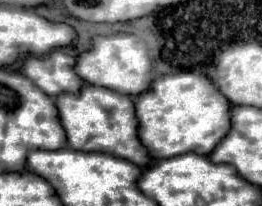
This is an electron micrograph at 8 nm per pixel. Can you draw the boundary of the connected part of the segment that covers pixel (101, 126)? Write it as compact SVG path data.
M84 84L78 96L60 94L56 98L56 106L60 112L62 126L68 134L70 148L84 150L84 152L112 154L112 156L130 160L140 168L150 166L152 158L150 154L146 154L146 148L142 146L142 142L138 142L138 120L134 118L134 102L130 96L118 94L108 88Z

